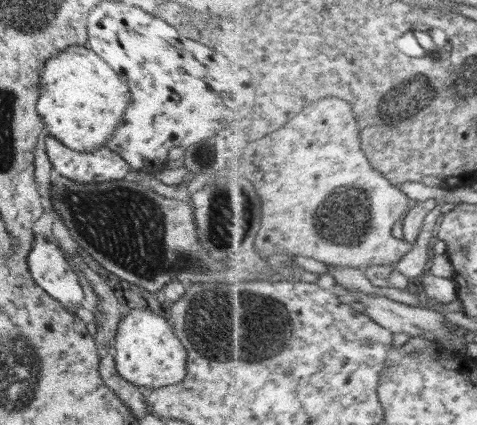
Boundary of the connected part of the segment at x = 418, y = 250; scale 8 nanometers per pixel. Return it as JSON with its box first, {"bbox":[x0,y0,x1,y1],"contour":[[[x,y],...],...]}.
{"bbox":[395,199,446,282],"contour":[[[444,199],[436,200],[436,207],[426,215],[418,239],[414,241],[410,251],[395,265],[395,270],[402,273],[402,275],[406,275],[406,277],[412,279],[414,282],[420,279],[420,276],[423,274],[423,266],[429,261],[426,254],[428,240],[432,234],[435,221],[440,214],[440,207],[444,203],[446,203]]]}

